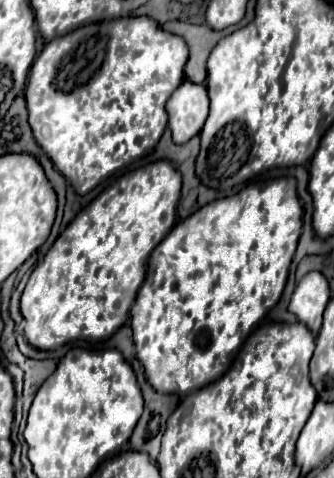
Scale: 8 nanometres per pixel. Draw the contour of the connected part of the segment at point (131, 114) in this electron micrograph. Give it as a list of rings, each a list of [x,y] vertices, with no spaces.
[[[137,16],[137,18],[115,18],[115,20],[105,20],[97,24],[87,24],[79,30],[73,30],[71,34],[65,34],[63,38],[55,38],[45,48],[41,54],[35,58],[35,66],[29,70],[29,80],[25,88],[25,100],[27,100],[27,110],[29,110],[29,124],[33,130],[35,140],[43,146],[47,156],[53,160],[55,168],[73,184],[77,194],[87,194],[91,188],[95,188],[103,178],[113,174],[115,170],[121,170],[123,166],[131,164],[133,160],[141,158],[143,154],[151,152],[155,144],[159,142],[165,126],[167,126],[167,112],[165,112],[165,102],[171,96],[171,92],[185,80],[183,66],[187,62],[187,44],[183,38],[165,32],[155,20],[147,16]]]

